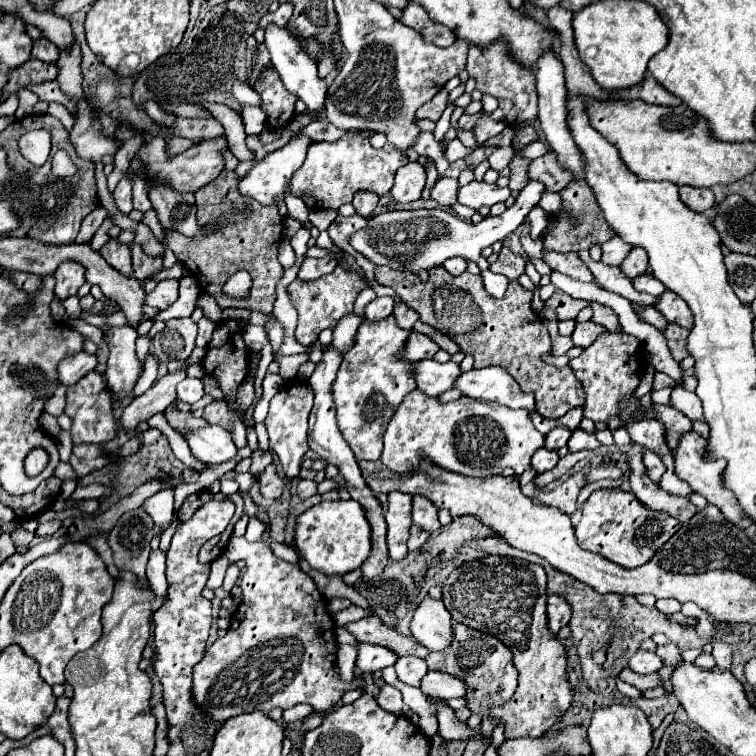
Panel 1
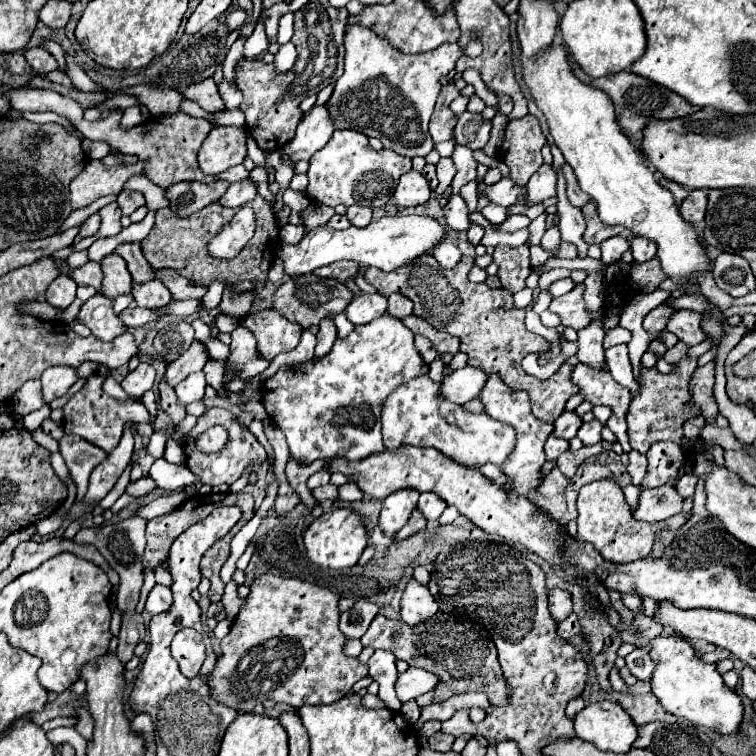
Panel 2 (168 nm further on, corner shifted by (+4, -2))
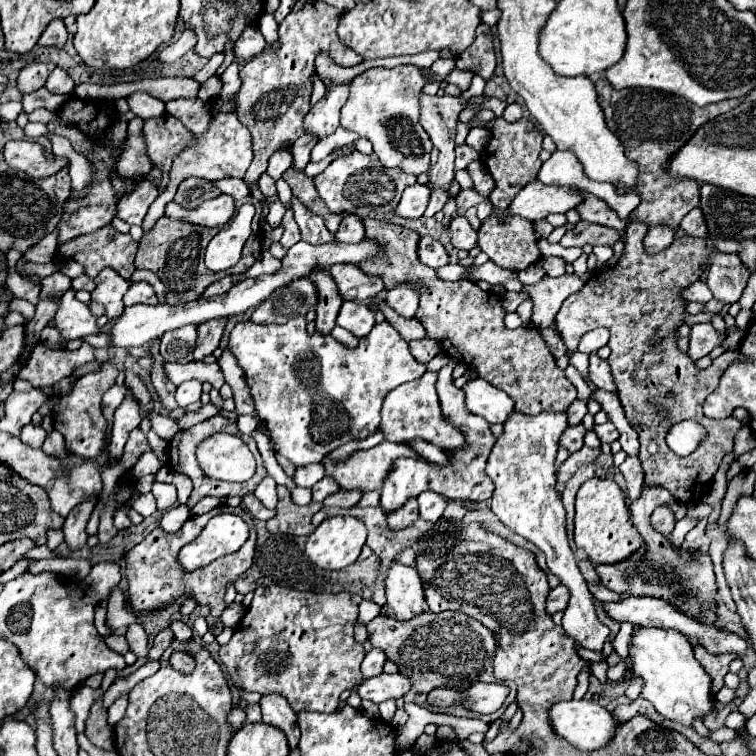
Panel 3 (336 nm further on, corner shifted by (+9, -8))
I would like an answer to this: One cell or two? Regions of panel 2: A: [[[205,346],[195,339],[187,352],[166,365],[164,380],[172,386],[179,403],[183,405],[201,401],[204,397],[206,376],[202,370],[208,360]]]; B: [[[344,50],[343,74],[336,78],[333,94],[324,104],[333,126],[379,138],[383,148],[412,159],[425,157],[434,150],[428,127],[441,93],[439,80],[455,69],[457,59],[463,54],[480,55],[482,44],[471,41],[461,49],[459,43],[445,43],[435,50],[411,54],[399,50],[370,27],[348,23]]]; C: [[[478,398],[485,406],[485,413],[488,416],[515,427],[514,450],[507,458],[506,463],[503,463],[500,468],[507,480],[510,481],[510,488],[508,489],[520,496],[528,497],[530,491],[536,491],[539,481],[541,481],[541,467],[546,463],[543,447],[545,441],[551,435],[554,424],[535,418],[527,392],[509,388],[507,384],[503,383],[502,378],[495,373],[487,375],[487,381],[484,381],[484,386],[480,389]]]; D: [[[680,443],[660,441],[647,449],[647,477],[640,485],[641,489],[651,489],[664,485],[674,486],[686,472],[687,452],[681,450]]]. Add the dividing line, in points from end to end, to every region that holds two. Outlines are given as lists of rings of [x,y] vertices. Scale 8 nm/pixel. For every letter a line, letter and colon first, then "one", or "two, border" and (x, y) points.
A: two, border (201, 371), (191, 372), (174, 389)
B: one
C: one
D: one

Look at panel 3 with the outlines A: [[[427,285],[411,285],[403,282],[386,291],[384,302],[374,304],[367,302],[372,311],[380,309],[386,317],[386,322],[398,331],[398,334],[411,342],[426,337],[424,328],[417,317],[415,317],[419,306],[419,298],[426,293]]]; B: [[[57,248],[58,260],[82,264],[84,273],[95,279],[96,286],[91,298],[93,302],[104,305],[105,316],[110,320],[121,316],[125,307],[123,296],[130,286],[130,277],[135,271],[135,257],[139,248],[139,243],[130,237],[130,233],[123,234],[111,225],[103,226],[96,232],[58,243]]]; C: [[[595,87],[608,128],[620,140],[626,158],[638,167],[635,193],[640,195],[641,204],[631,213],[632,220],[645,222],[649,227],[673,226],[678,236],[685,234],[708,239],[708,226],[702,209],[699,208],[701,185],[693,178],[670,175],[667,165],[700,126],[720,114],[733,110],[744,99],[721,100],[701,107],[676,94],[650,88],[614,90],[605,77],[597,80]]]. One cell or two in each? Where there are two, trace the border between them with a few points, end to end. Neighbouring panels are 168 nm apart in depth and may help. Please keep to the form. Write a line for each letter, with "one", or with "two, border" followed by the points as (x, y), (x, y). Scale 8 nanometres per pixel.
A: two, border (385, 300), (397, 313), (406, 317), (414, 317)
B: two, border (95, 279), (104, 268), (110, 267), (129, 281)
C: two, border (698, 207), (694, 207), (679, 222), (678, 226), (682, 233)

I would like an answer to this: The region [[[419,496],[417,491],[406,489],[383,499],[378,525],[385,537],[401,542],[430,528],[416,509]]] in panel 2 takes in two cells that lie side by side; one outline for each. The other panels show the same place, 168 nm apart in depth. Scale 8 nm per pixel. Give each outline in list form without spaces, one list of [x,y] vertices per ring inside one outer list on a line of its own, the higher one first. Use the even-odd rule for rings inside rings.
[[[406,489],[391,493],[382,501],[382,508],[378,516],[379,529],[385,537],[394,539],[407,524],[411,513],[415,511],[420,493]]]
[[[415,509],[415,511],[411,513],[407,524],[404,524],[403,528],[399,530],[399,533],[394,536],[394,541],[399,540],[399,542],[401,542],[401,540],[407,540],[409,537],[424,532],[428,528],[430,528],[428,522],[426,522],[426,520],[423,519],[423,515],[420,515],[420,512]]]

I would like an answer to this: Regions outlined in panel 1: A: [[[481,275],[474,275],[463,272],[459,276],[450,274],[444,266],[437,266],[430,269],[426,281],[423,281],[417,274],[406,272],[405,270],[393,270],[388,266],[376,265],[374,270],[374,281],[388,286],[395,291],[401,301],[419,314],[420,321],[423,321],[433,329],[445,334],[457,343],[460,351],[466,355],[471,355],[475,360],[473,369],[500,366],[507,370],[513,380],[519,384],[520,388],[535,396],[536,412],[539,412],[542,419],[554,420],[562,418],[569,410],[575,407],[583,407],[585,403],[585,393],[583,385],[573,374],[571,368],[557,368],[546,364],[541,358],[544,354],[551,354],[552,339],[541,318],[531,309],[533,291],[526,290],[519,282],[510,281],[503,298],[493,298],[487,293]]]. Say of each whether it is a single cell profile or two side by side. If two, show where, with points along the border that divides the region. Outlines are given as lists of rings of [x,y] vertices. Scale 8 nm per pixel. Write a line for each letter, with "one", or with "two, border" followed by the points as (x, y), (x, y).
A: one

